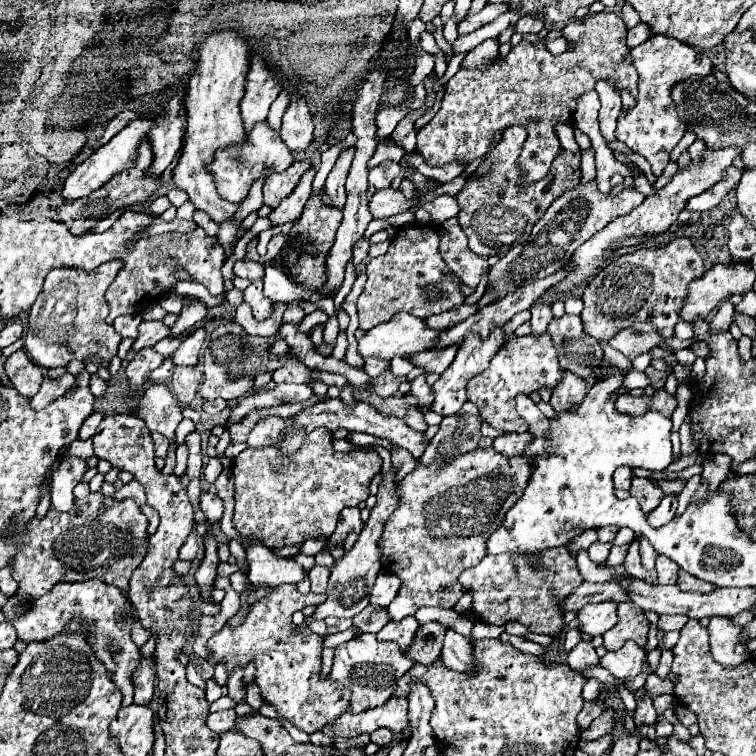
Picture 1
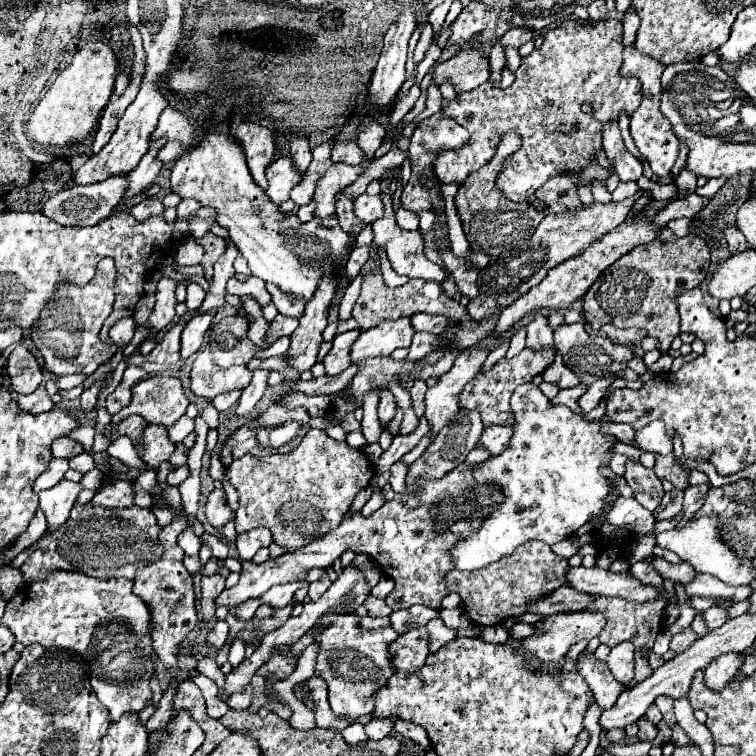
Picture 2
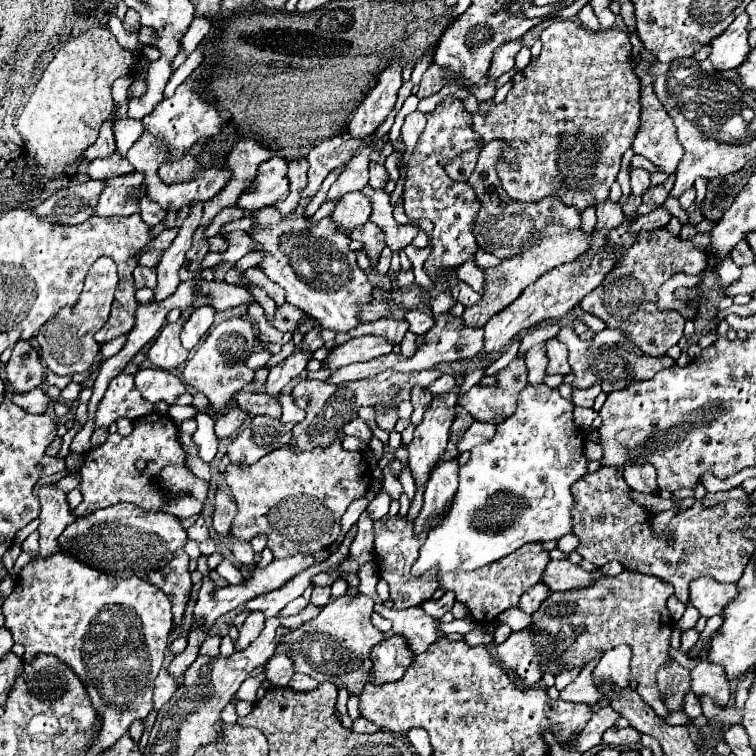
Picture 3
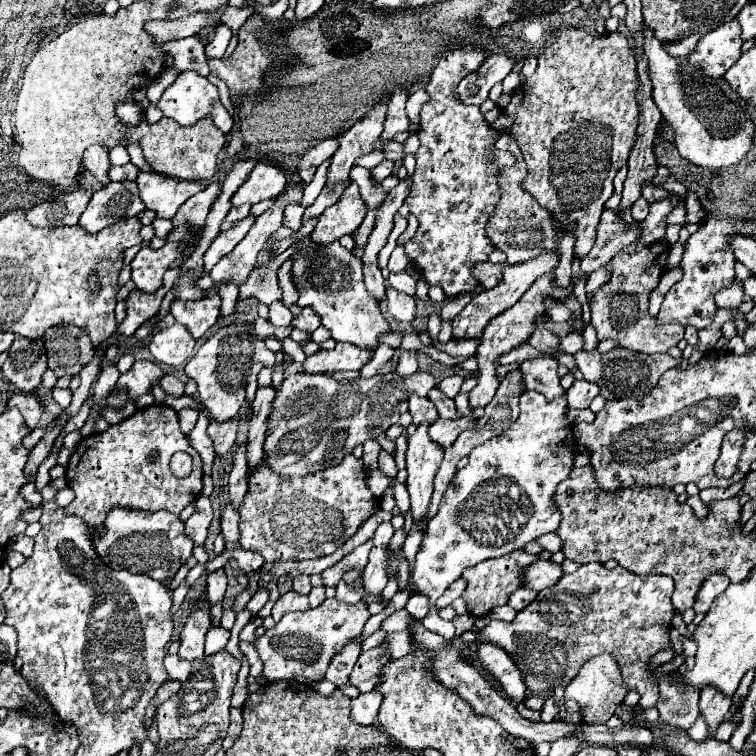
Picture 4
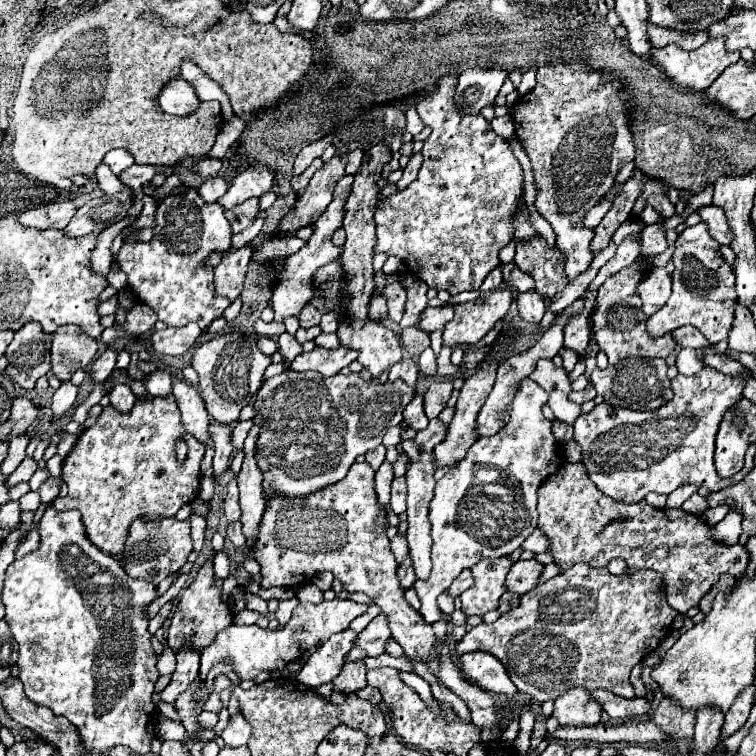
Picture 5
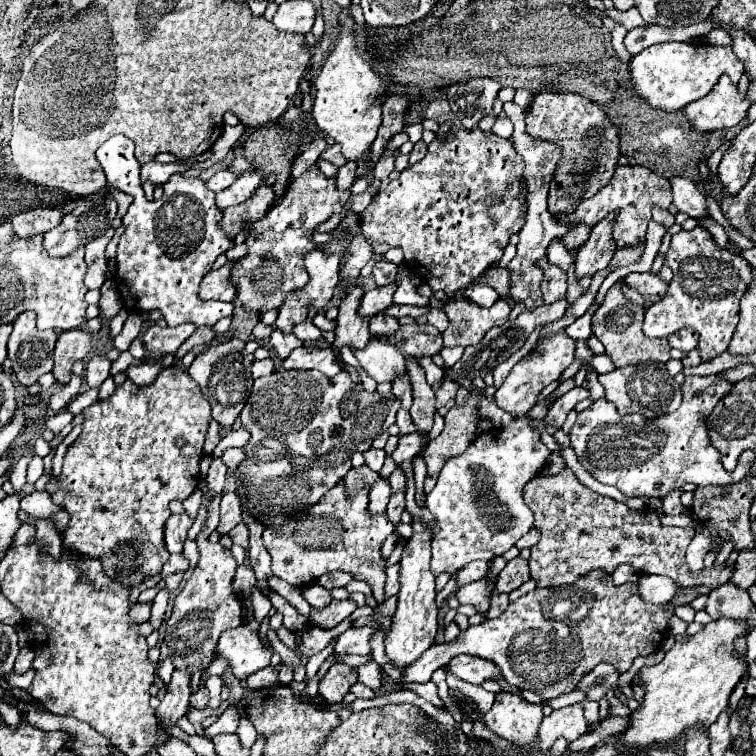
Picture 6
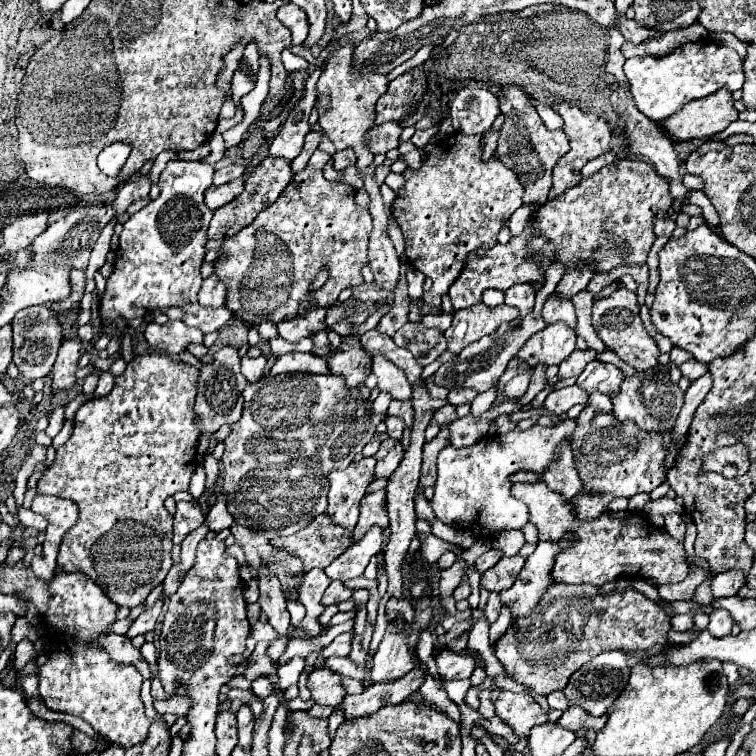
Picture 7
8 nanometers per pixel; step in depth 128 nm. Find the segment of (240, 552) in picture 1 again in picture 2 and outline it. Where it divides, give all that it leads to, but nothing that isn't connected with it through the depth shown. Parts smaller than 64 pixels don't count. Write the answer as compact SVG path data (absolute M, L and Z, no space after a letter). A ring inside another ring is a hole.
M468 464L456 466L440 480L428 480L420 484L424 486L424 494L396 494L392 502L386 502L370 518L360 514L346 514L336 530L328 532L328 536L312 540L308 546L282 554L274 560L266 560L262 564L242 562L240 582L234 588L222 590L216 598L216 606L240 606L250 598L262 596L276 584L302 580L312 568L328 568L336 558L340 558L342 552L354 550L374 558L380 568L396 582L394 590L386 598L386 604L392 610L410 608L414 604L440 608L440 600L448 594L444 576L448 570L452 570L448 548L454 546L460 538L470 536L492 510L492 506L504 500L504 496L494 486L478 486L472 478L472 466Z

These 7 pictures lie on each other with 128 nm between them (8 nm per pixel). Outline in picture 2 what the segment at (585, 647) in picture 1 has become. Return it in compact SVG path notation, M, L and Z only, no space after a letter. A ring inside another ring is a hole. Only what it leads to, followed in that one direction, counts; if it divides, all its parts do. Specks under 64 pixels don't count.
M592 654L580 658L578 674L586 680L586 684L594 692L594 700L600 706L600 710L608 710L612 704L616 704L624 686L610 674L606 662L596 660Z

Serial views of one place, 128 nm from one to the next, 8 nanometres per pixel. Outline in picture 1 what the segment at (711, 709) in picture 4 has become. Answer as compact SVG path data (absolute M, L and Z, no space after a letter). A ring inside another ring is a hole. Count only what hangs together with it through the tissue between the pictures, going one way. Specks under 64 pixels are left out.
M712 616L708 624L708 634L710 634L710 652L718 664L732 668L748 660L748 650L738 638L740 626L732 626L728 618Z

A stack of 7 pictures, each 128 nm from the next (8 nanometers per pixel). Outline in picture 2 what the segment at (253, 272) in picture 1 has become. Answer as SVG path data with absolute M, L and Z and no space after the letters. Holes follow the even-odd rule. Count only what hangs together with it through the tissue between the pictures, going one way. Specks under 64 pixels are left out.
M248 276L244 282L240 282L236 278L230 278L228 284L226 284L226 290L230 294L236 294L236 296L250 296L250 298L254 298L262 308L272 302L270 294L264 288L264 282L260 278L256 278L256 276Z

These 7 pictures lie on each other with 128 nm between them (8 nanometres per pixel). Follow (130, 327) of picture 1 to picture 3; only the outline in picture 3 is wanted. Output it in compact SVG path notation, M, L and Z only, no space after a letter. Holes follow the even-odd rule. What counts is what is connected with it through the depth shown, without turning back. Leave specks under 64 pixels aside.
M120 336L120 338L114 338L114 340L106 342L106 344L102 346L102 356L104 356L104 358L110 358L110 356L118 354L124 344L126 344L126 336Z

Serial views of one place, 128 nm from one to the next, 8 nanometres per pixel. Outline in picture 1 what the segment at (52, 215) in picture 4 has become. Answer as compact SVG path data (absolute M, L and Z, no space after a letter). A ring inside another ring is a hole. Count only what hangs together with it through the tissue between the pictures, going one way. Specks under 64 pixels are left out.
M144 138L142 144L138 146L138 160L136 160L134 168L116 174L116 176L114 176L112 180L108 180L102 188L98 188L96 192L92 192L92 196L84 196L84 198L80 198L80 200L74 200L72 204L64 202L64 204L58 208L58 220L64 222L72 234L86 234L88 230L94 228L94 224L96 224L98 220L106 218L106 216L112 214L116 208L120 208L120 206L132 206L132 204L136 204L136 202L148 200L148 198L152 196L152 192L158 188L158 178L144 174L144 170L150 166L150 162L152 162L152 150L150 150L148 140Z

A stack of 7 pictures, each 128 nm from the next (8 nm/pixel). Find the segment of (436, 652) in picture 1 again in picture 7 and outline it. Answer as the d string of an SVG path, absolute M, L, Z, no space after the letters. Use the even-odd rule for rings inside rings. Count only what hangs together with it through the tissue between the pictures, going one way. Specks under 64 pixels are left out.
M328 668L314 670L308 676L306 686L312 692L312 700L322 706L338 706L346 694L342 688L342 676Z

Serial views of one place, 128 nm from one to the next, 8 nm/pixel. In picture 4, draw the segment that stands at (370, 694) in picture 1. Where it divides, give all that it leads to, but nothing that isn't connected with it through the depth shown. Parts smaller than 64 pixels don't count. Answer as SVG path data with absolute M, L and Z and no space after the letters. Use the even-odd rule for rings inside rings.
M384 522L374 532L374 546L370 550L370 560L362 574L364 591L366 594L381 594L388 582L388 542L394 534L394 528L390 522ZM336 598L324 600L318 608L288 612L274 628L266 630L266 634L252 642L264 664L266 680L292 680L296 676L322 680L334 652L350 638L360 636L368 618L368 606L362 600L354 606L348 606Z

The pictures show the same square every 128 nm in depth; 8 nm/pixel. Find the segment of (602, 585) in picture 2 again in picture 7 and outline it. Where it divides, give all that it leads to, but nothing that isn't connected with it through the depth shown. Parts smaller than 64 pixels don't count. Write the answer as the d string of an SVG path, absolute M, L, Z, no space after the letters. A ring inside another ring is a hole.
M518 554L516 556L504 556L488 572L482 572L480 586L490 590L490 592L500 592L504 588L510 588L522 566L524 566L524 558L522 556L518 556Z

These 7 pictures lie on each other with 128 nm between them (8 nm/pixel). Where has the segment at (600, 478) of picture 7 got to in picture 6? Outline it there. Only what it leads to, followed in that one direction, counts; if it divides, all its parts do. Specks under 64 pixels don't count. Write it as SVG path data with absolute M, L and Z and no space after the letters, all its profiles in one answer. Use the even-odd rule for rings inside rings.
M686 376L682 384L682 406L674 414L660 416L656 420L642 418L640 414L620 416L608 400L596 400L590 408L578 414L572 426L570 440L578 456L578 462L604 484L616 486L622 494L634 496L658 496L678 490L682 484L692 482L696 486L726 486L740 482L750 470L754 452L742 452L732 472L724 470L722 454L710 444L706 430L706 416L716 402L730 390L730 382L716 376Z

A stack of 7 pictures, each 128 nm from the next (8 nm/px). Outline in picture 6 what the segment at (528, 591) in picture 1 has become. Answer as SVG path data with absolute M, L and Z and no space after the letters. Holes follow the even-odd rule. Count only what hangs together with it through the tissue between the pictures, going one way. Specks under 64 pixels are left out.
M478 580L456 590L456 598L460 604L474 604L478 612L488 612L490 592L494 590L494 582L486 586L486 580Z

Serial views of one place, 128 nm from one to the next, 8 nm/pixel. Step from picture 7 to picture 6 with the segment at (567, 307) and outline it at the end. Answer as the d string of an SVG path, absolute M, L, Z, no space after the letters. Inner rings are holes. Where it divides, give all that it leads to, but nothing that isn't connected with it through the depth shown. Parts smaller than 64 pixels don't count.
M540 260L538 262L544 268L544 278L542 278L542 296L544 296L544 304L554 304L556 300L564 300L566 298L566 274L556 268L550 266L548 260Z

